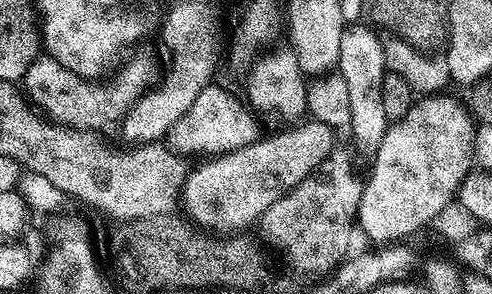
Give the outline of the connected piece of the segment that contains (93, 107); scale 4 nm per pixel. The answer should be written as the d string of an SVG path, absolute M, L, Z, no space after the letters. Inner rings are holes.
M142 52L139 54L139 56L134 56L131 58L130 61L127 62L126 65L123 66L122 69L119 70L118 73L115 74L114 77L111 78L111 80L106 80L103 82L103 84L97 84L97 79L94 78L87 78L85 76L81 76L80 74L76 74L74 71L71 70L71 68L65 68L63 64L59 62L59 60L56 59L56 57L49 55L49 54L40 54L38 55L35 60L32 62L32 66L28 66L28 70L26 71L25 77L24 77L24 90L25 93L41 108L44 109L51 117L57 118L61 123L68 124L73 128L80 128L83 130L90 130L95 127L94 123L97 122L97 120L116 120L116 122L121 121L123 117L126 115L126 113L129 111L131 107L145 93L148 91L148 89L151 87L152 82L150 82L150 79L152 79L154 76L154 60L152 57L149 56L148 53Z

